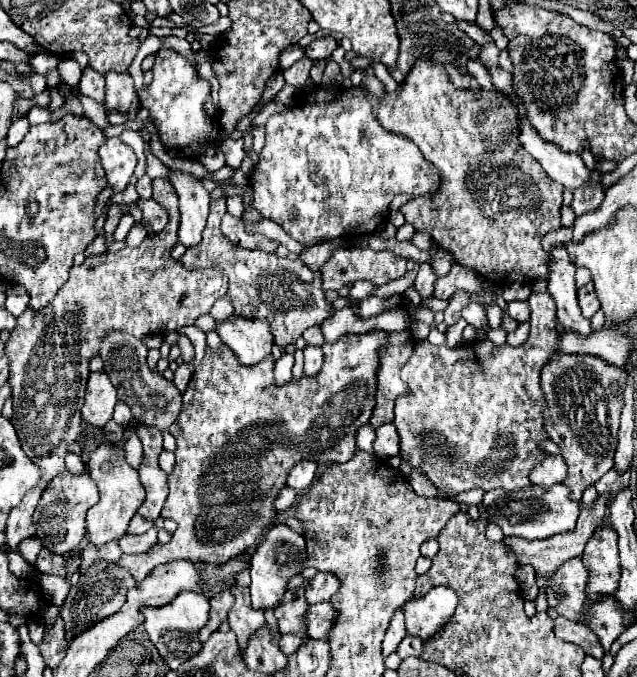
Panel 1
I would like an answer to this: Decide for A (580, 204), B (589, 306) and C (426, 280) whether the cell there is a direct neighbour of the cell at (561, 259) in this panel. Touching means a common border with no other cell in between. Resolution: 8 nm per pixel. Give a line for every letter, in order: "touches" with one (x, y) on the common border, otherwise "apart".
A: apart
B: touches (579, 306)
C: apart

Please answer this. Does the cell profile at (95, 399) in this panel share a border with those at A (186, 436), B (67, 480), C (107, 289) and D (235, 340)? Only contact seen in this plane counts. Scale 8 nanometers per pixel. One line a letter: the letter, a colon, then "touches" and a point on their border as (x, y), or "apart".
A: apart
B: apart
C: touches (82, 399)
D: apart

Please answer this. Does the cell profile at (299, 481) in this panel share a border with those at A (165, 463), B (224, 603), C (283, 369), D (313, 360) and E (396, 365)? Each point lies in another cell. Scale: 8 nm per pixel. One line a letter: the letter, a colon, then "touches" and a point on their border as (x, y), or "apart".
A: apart
B: apart
C: apart
D: apart
E: apart

